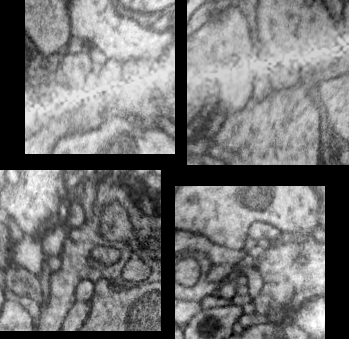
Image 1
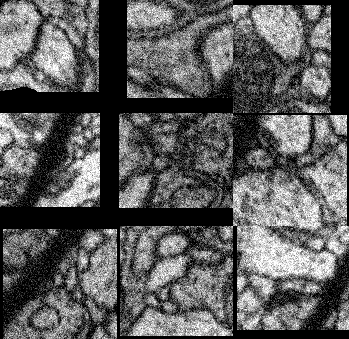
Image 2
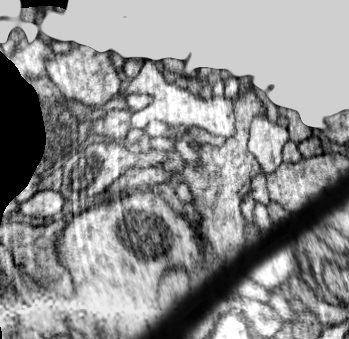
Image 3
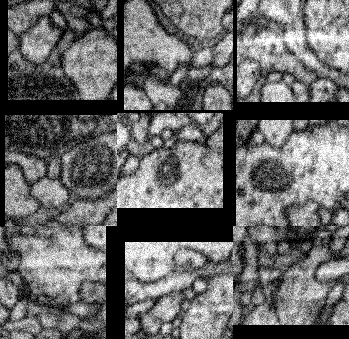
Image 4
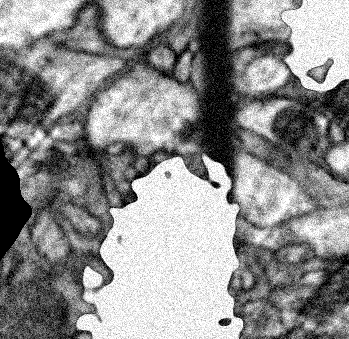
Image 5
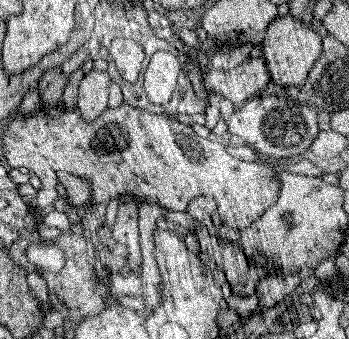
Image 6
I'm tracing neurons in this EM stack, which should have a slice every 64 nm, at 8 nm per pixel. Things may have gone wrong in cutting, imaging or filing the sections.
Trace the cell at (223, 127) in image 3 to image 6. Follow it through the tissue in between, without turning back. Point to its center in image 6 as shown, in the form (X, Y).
(241, 17)

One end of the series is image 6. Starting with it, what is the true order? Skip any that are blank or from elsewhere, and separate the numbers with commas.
6, 4, 5, 1, 2, 3

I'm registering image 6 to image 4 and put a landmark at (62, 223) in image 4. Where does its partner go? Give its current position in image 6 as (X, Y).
(317, 171)

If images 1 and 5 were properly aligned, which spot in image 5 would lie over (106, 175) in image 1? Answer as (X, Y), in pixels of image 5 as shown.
(93, 150)

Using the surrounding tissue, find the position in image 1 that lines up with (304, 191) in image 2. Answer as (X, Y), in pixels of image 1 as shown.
(312, 104)

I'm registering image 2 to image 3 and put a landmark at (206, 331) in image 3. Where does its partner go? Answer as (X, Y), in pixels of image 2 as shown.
(37, 45)

